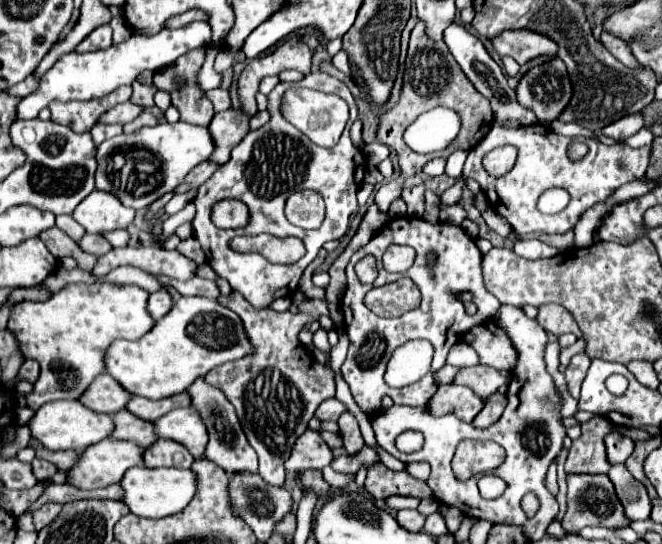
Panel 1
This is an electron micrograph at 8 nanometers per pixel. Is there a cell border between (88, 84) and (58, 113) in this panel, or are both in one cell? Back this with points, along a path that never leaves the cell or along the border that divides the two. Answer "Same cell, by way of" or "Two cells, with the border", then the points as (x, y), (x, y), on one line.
Two cells, with the border (49, 108), (49, 105), (53, 103), (100, 99), (115, 92), (118, 88), (131, 86)

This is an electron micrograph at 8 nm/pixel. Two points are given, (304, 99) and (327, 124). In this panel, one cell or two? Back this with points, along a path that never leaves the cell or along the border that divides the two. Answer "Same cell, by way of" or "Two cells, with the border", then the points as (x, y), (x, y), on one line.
Same cell, by way of (316, 109)

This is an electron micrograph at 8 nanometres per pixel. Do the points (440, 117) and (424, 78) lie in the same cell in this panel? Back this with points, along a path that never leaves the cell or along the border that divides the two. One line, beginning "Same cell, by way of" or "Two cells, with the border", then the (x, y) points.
Two cells, with the border (413, 124), (424, 112), (428, 112), (432, 108), (453, 108), (461, 116), (461, 133), (451, 143)

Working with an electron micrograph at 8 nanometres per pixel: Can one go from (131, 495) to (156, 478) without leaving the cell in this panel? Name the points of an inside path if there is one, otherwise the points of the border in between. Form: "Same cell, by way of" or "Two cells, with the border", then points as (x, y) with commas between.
Same cell, by way of (144, 490)

